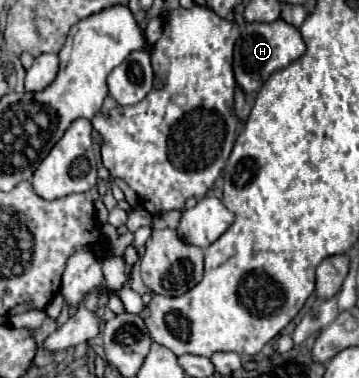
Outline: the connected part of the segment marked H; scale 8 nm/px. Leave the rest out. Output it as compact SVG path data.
M277 19L271 23L245 23L235 43L235 57L233 57L235 79L245 93L255 93L273 71L287 67L303 53L305 53L305 41L299 29L285 23L283 19Z

